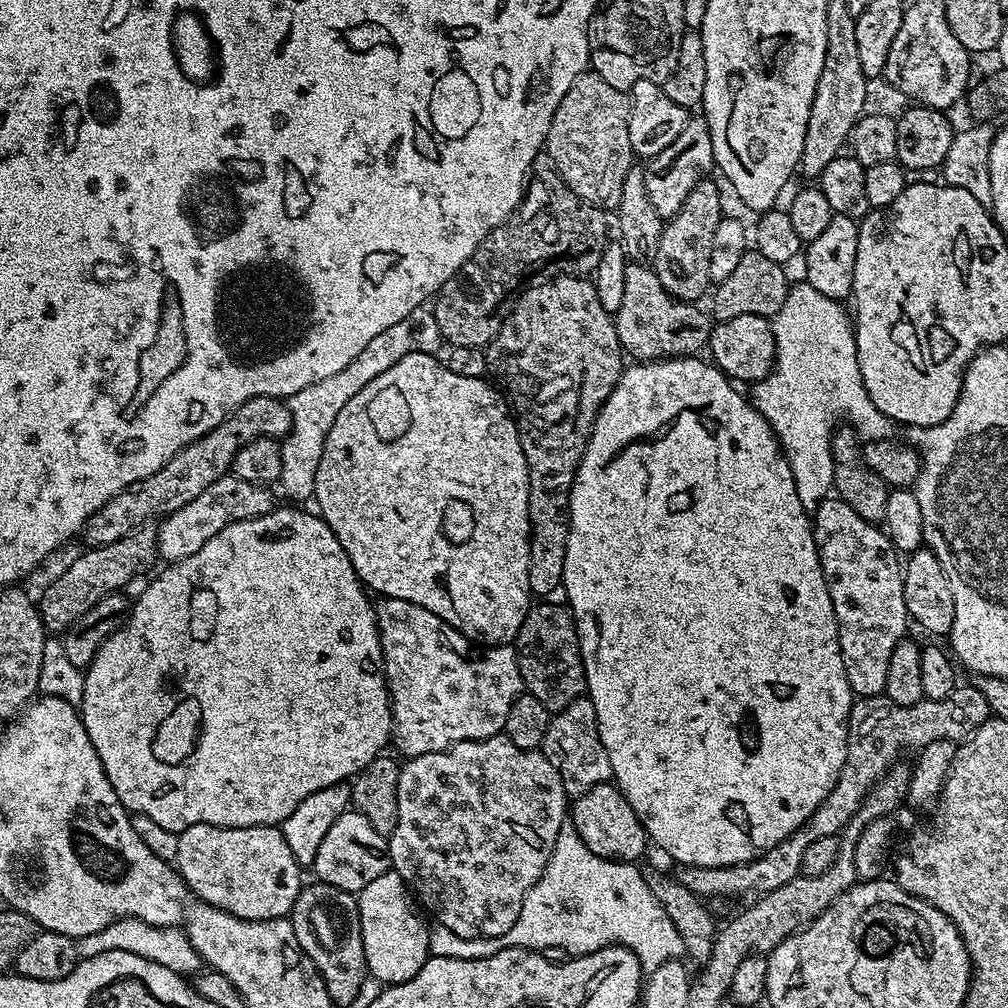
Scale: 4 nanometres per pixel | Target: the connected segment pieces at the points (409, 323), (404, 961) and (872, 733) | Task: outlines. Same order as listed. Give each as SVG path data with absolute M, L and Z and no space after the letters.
M421 306L414 309L402 322L394 322L390 330L382 330L373 340L366 345L366 350L346 366L346 370L338 370L338 374L330 374L330 378L322 378L322 382L314 382L306 386L306 390L298 390L298 394L287 397L286 403L292 415L292 429L283 437L281 448L281 474L278 481L279 487L284 487L284 492L289 496L289 501L311 501L316 494L316 471L322 456L326 434L330 434L330 426L334 426L334 418L342 414L342 406L358 394L378 374L386 374L390 366L402 362L406 354L415 352L439 353L442 348L438 322L434 318L431 307Z
M394 870L378 874L378 878L374 878L374 882L370 882L370 886L366 886L358 893L357 910L361 920L362 942L365 946L367 975L371 979L379 980L384 986L401 984L414 978L414 974L418 974L418 970L422 970L422 966L430 955L428 951L429 925L424 924L423 918L420 917L421 909L410 891L408 883Z
M957 686L950 694L950 698L942 698L941 700L922 699L917 704L910 705L909 708L892 703L891 698L885 694L857 699L852 705L852 712L848 715L848 749L846 750L846 762L842 766L842 774L838 778L834 790L830 790L830 794L821 802L818 810L814 810L812 817L798 830L794 830L794 834L787 836L781 844L762 853L757 860L751 860L745 864L735 864L729 868L690 868L684 866L679 869L678 879L682 882L682 886L686 886L686 890L690 890L694 895L701 898L748 895L748 897L751 897L753 894L763 894L778 890L778 886L786 886L786 882L790 882L794 877L800 875L802 854L806 854L807 848L814 842L818 842L818 838L826 838L827 836L843 833L845 826L852 821L852 815L859 810L860 803L868 797L868 791L888 773L888 769L893 764L903 757L900 755L907 748L919 750L935 740L963 742L980 725L985 724L989 718L990 709L986 698L982 698L982 694L974 686L968 686L968 688Z

